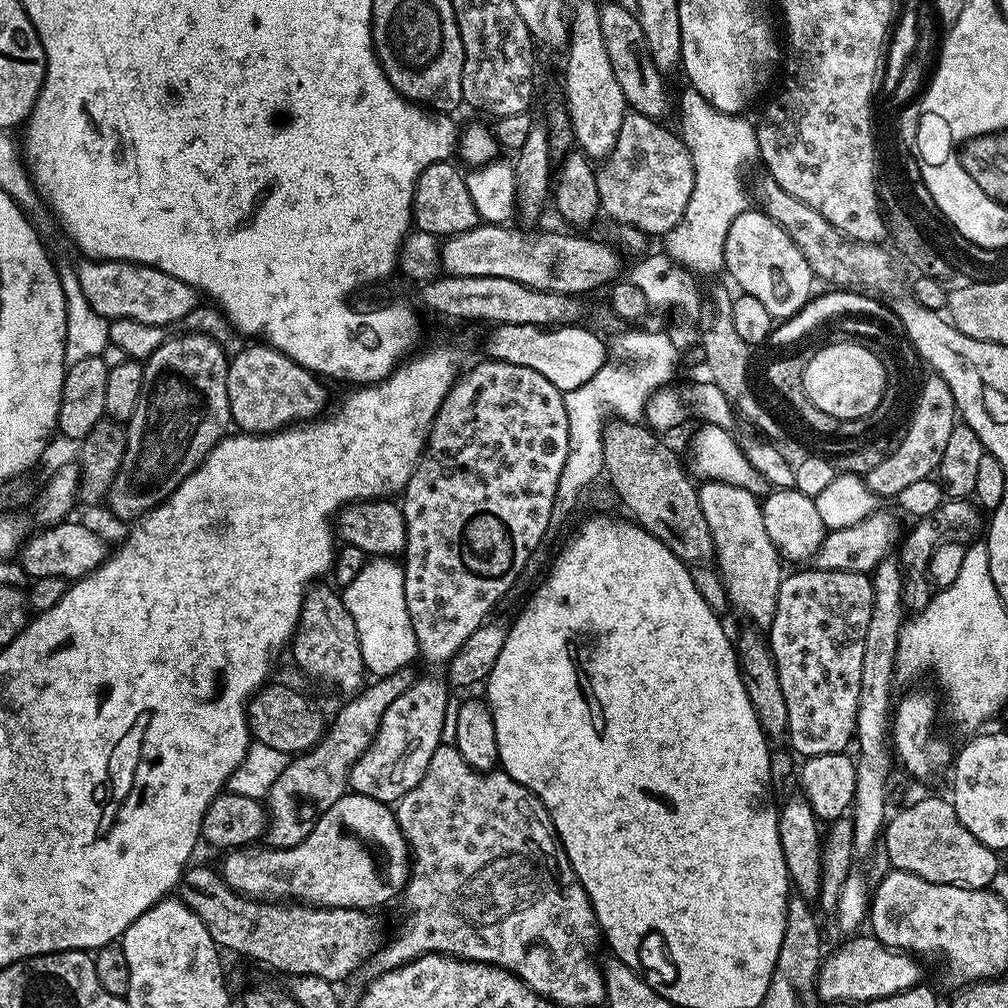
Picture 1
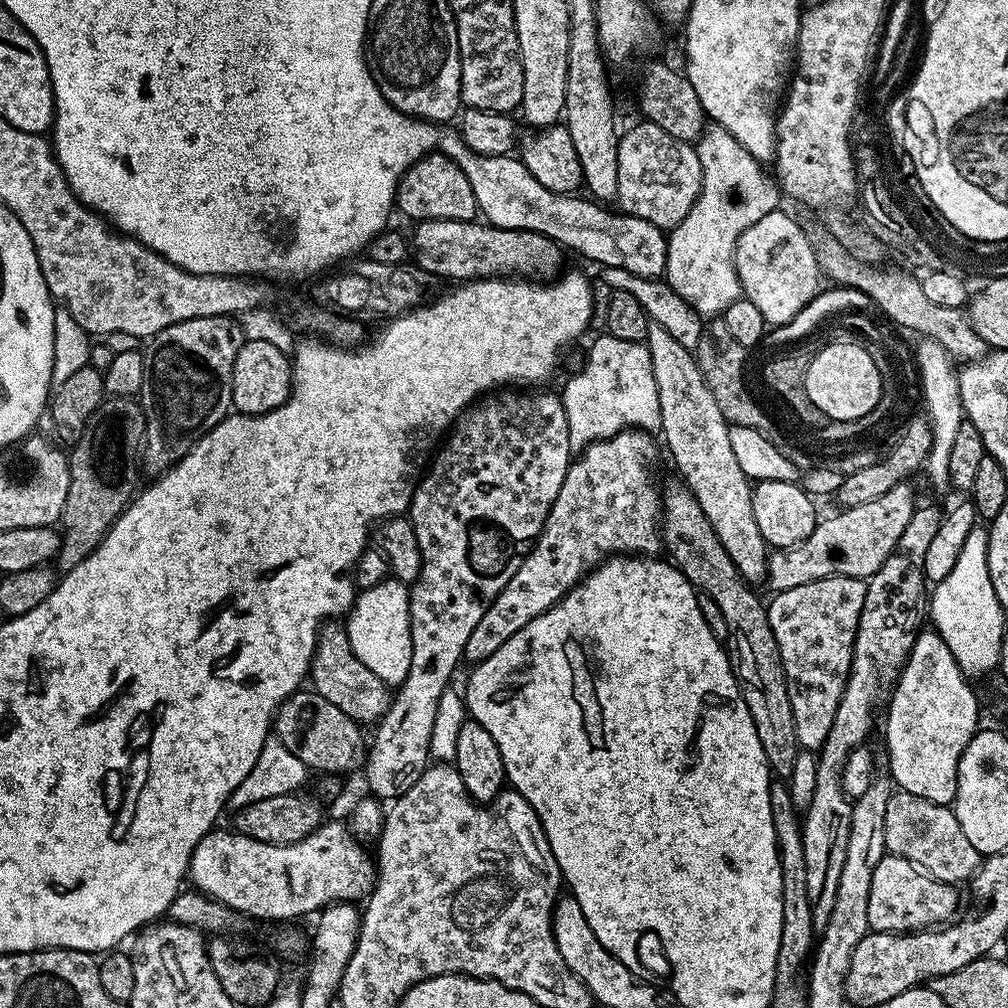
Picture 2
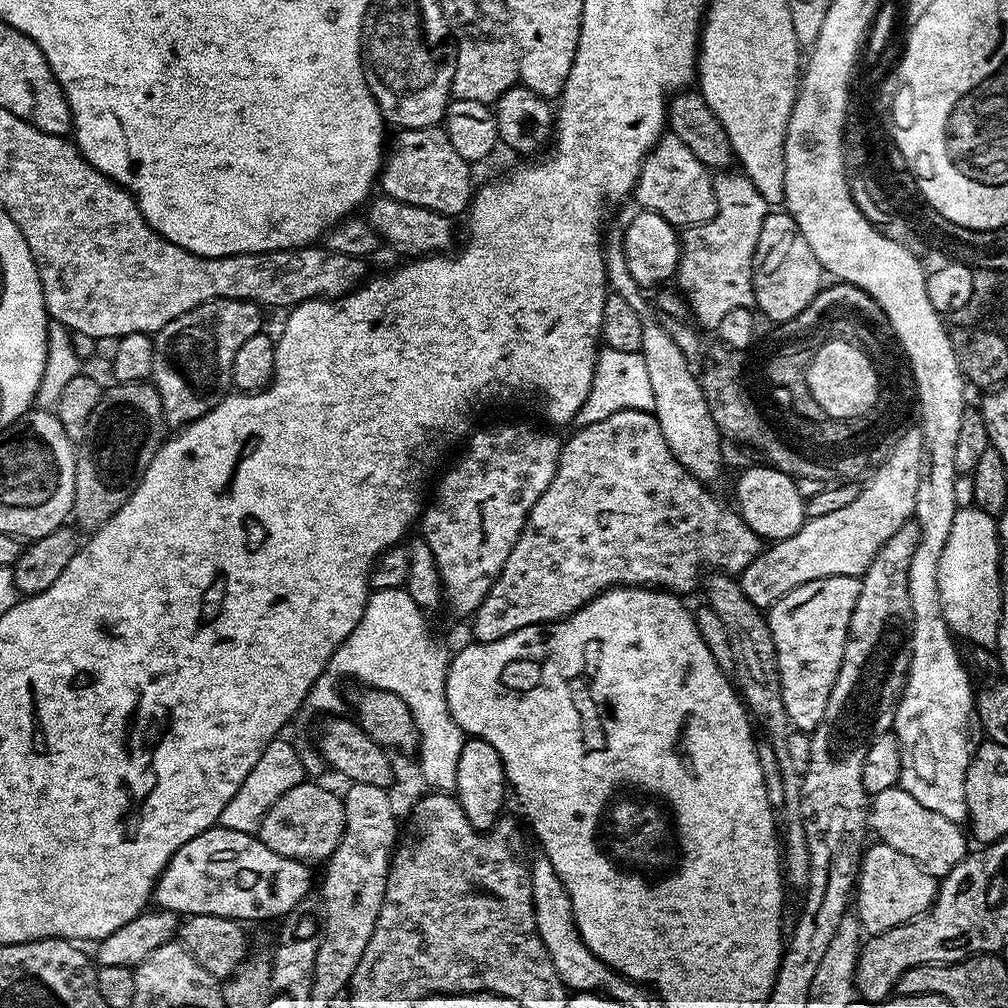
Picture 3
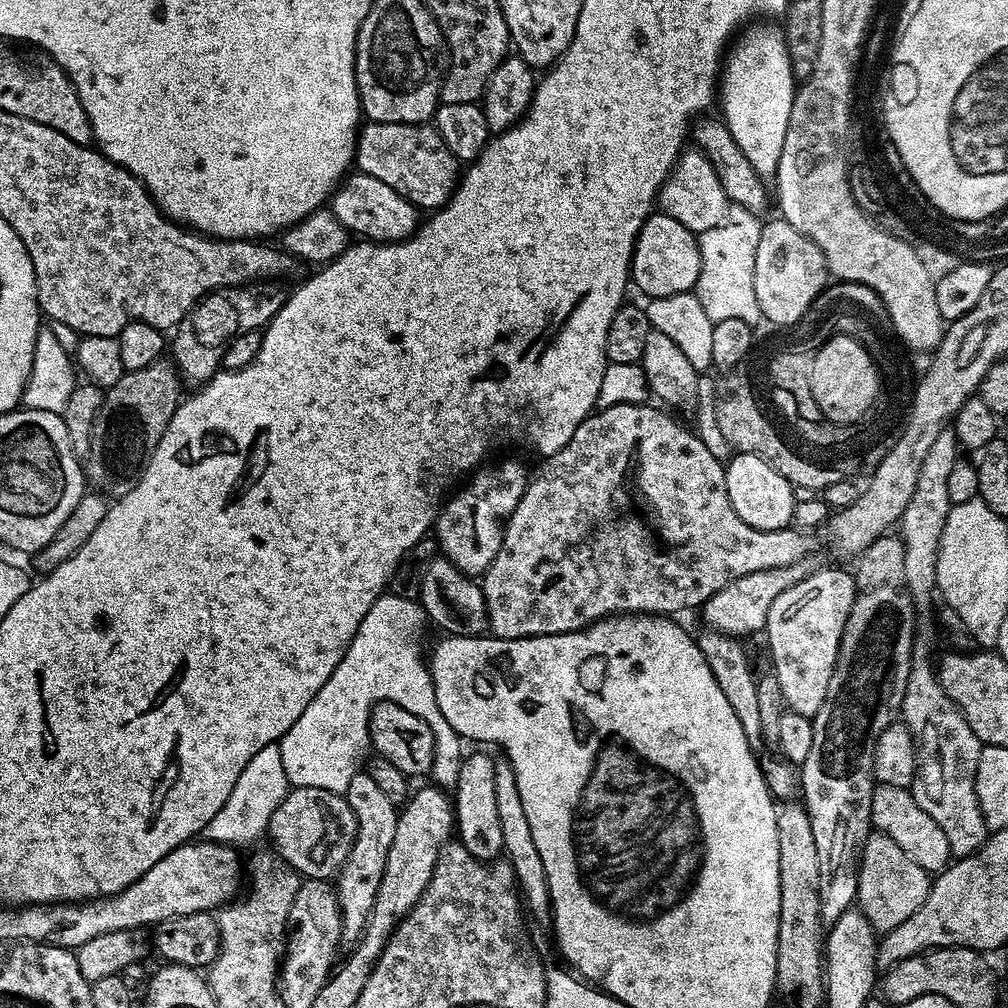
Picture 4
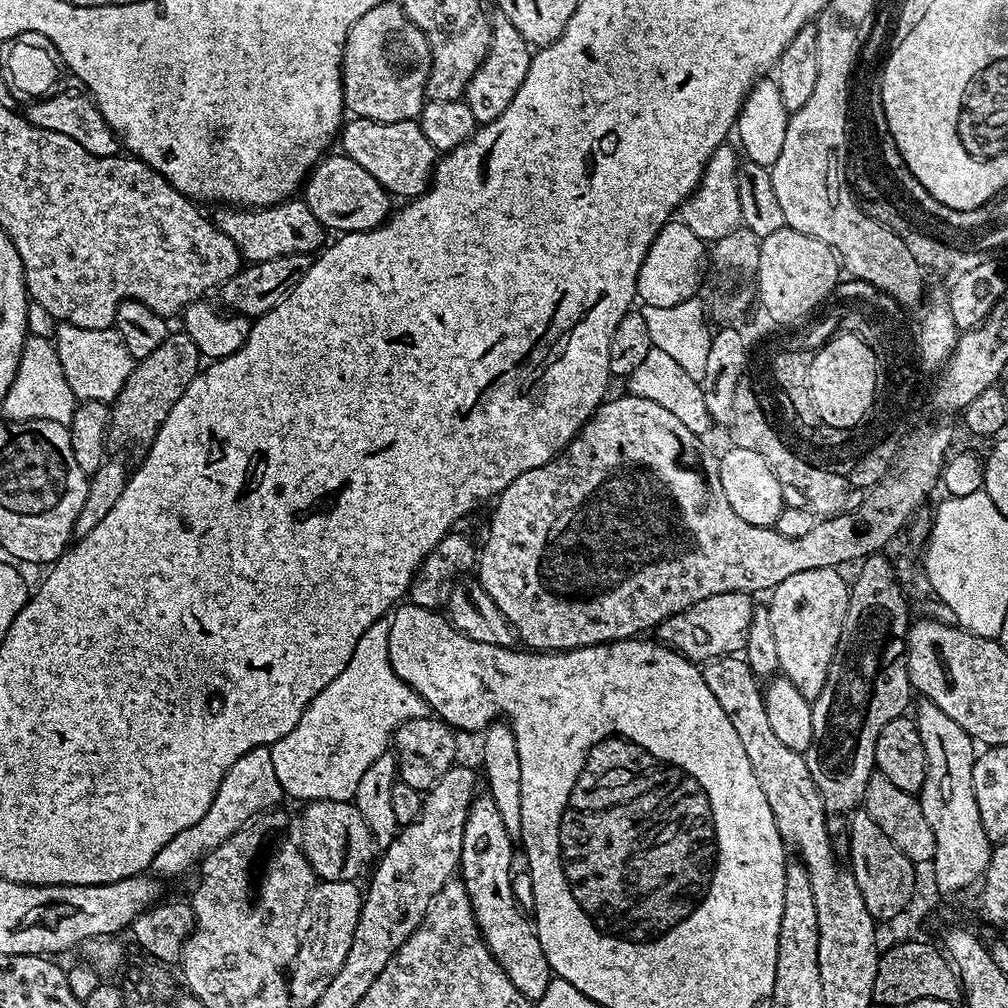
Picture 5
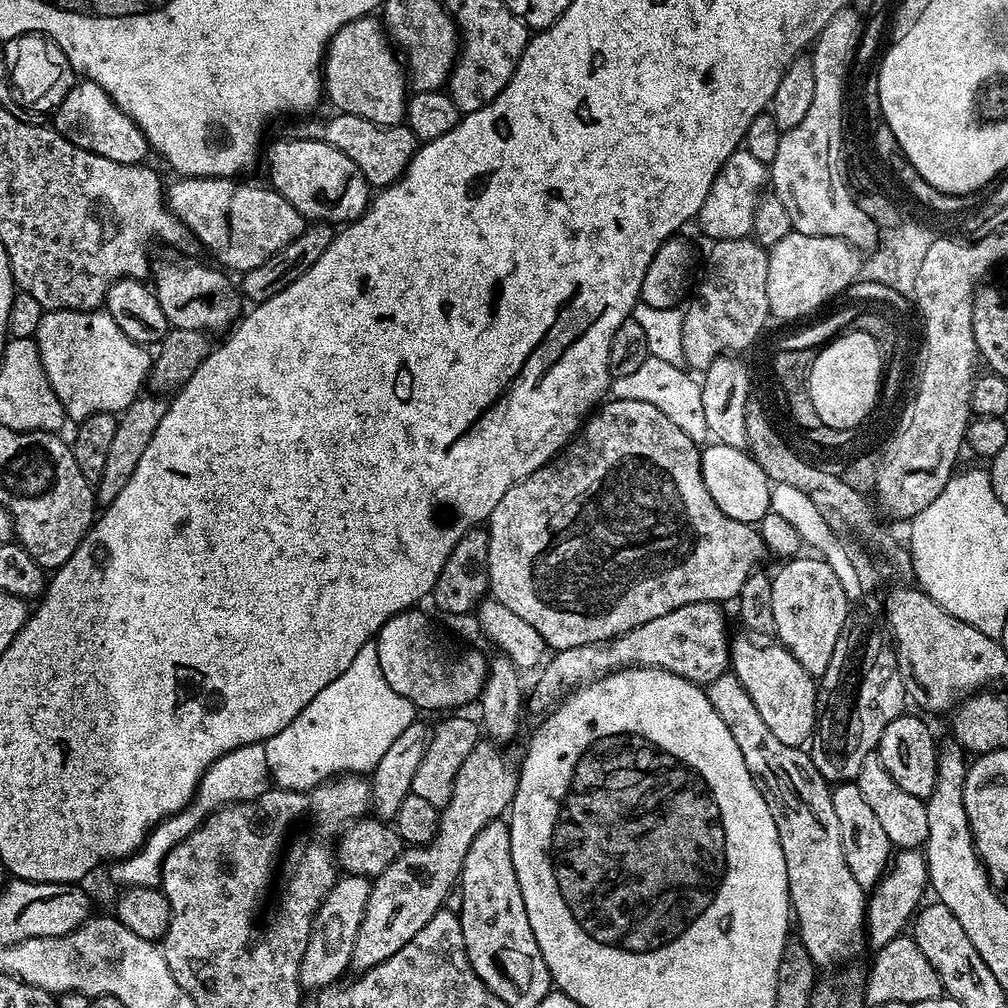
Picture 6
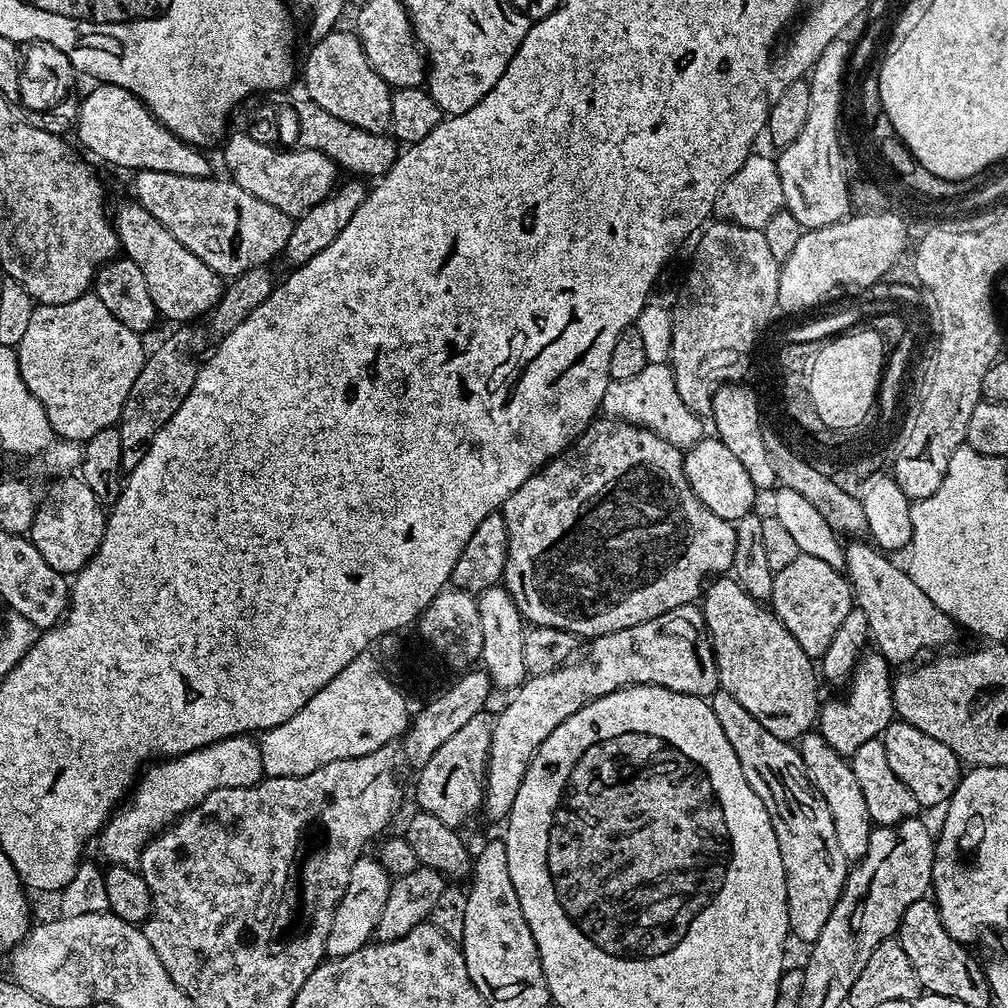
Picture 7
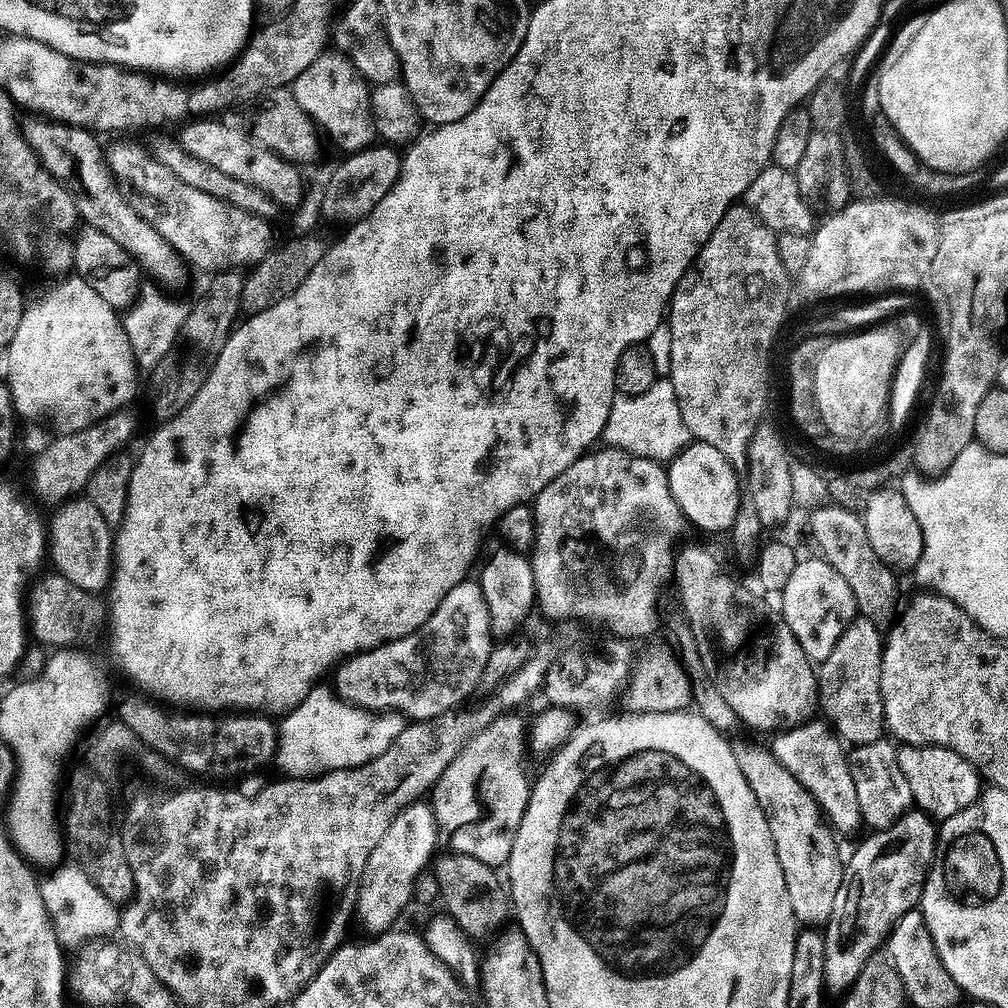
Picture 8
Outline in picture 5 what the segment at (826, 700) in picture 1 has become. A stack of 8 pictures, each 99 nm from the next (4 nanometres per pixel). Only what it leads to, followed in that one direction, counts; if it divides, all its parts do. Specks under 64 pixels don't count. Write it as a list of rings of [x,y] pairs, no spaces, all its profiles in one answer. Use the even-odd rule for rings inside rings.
[[[819,568],[818,570],[802,570],[786,578],[777,588],[771,589],[772,601],[766,604],[770,614],[770,623],[774,629],[774,639],[778,649],[778,666],[780,672],[802,694],[802,698],[813,701],[822,694],[822,686],[826,686],[828,671],[836,653],[836,647],[842,634],[842,622],[848,609],[849,581],[840,577],[841,573],[834,568]]]

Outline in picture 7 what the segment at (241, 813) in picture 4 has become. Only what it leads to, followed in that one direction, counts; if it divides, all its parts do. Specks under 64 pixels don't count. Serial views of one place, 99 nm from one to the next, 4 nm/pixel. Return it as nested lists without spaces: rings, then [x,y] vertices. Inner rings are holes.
[[[251,735],[231,736],[225,740],[219,740],[199,748],[193,752],[187,752],[182,756],[174,756],[163,762],[153,763],[143,769],[138,783],[135,785],[134,794],[129,795],[113,812],[107,824],[99,833],[100,856],[108,866],[136,866],[140,862],[140,852],[152,837],[163,832],[177,818],[189,812],[202,798],[214,794],[214,790],[223,788],[245,788],[254,786],[259,780],[265,779],[262,766],[262,750],[259,743]]]

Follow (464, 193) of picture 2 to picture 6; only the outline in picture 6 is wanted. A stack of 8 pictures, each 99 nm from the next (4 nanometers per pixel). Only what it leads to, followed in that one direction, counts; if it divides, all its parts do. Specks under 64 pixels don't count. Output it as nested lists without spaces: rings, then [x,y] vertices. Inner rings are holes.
[[[335,113],[334,117],[322,122],[310,122],[304,132],[307,139],[324,140],[342,150],[359,168],[359,172],[374,188],[388,187],[395,184],[404,175],[405,169],[416,152],[418,141],[406,124],[380,125],[358,115]]]

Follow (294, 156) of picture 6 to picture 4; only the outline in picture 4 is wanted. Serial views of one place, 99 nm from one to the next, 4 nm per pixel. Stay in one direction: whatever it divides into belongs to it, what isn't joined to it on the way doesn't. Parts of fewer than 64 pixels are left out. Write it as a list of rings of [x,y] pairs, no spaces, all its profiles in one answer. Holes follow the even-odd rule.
[[[359,170],[340,181],[330,197],[330,211],[336,215],[338,222],[342,222],[342,226],[348,228],[349,233],[356,235],[357,232],[360,235],[357,237],[378,244],[396,244],[399,240],[406,240],[422,223],[421,213],[415,205],[384,182]]]

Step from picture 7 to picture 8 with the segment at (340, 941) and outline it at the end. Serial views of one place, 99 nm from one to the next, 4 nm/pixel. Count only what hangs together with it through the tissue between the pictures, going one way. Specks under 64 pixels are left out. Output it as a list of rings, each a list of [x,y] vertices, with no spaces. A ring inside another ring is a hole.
[[[417,802],[414,804],[407,804],[399,814],[394,818],[394,822],[390,822],[390,826],[386,826],[386,830],[382,834],[382,838],[378,838],[376,845],[370,849],[367,856],[363,857],[362,864],[364,864],[364,873],[360,876],[360,889],[356,892],[356,916],[365,924],[366,927],[372,928],[375,924],[379,924],[378,928],[382,930],[389,929],[396,919],[400,916],[400,911],[408,904],[408,899],[411,901],[414,896],[414,889],[417,887],[418,881],[416,878],[419,876],[420,871],[428,864],[428,859],[432,856],[432,850],[436,844],[436,834],[438,835],[438,827],[435,820],[435,814],[432,813],[431,807],[427,803]]]

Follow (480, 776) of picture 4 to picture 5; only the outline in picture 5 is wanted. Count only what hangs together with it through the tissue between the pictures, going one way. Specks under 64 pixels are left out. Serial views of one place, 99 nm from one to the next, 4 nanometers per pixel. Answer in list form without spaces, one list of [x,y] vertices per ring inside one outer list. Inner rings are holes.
[[[488,794],[477,795],[466,818],[458,876],[464,881],[468,901],[472,903],[472,916],[490,954],[515,988],[535,1002],[542,998],[554,973],[546,962],[546,954],[542,954],[542,942],[538,942],[533,921],[529,917],[527,920],[523,910],[516,908],[516,892],[512,889],[512,844],[514,837],[506,834],[494,798]]]

